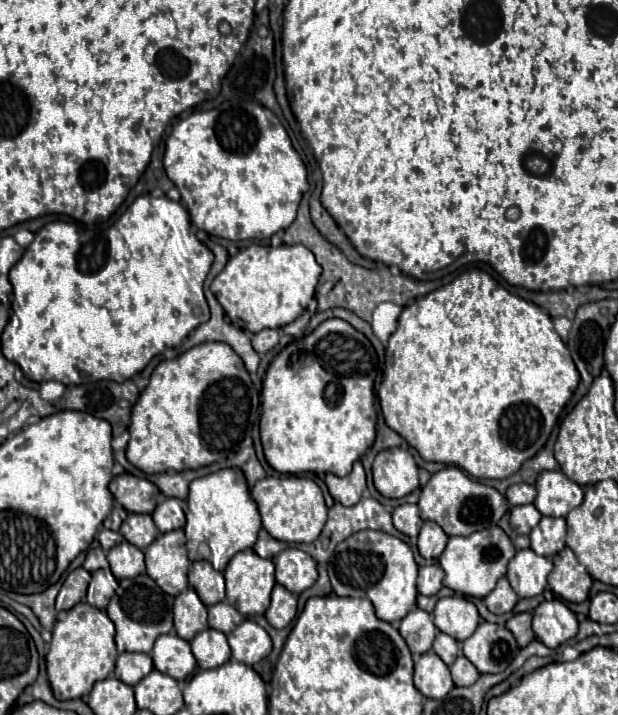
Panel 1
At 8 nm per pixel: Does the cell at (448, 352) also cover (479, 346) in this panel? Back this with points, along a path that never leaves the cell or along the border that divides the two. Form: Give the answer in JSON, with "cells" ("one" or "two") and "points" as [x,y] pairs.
{"cells":"one","points":[[464,355]]}

